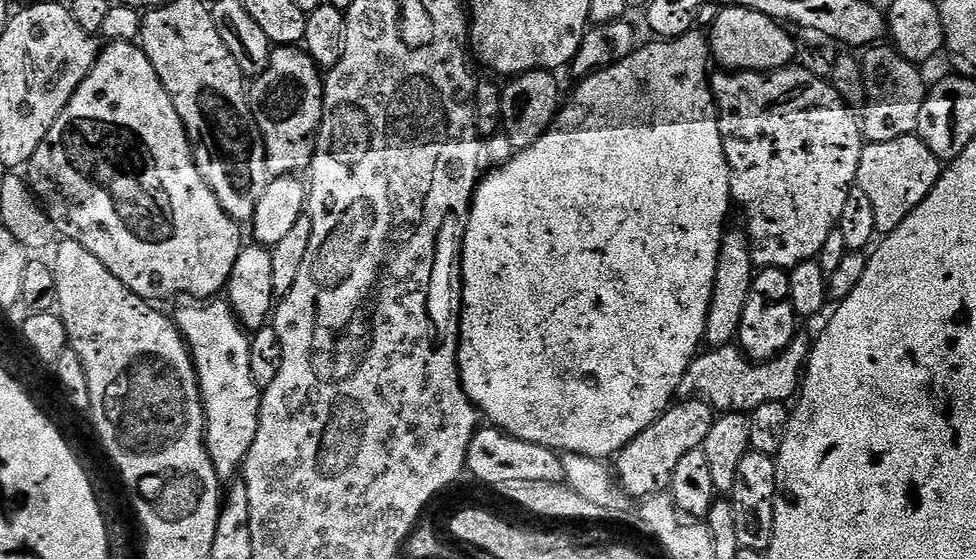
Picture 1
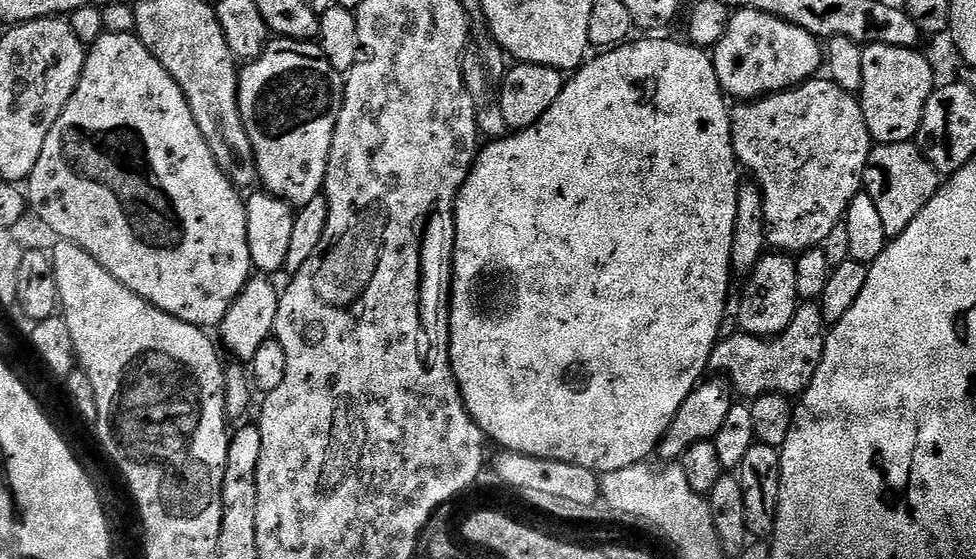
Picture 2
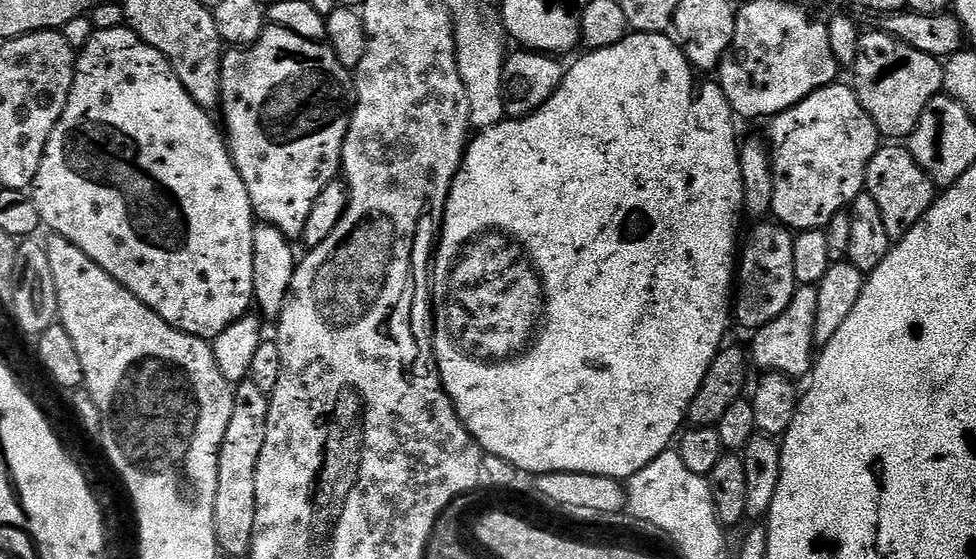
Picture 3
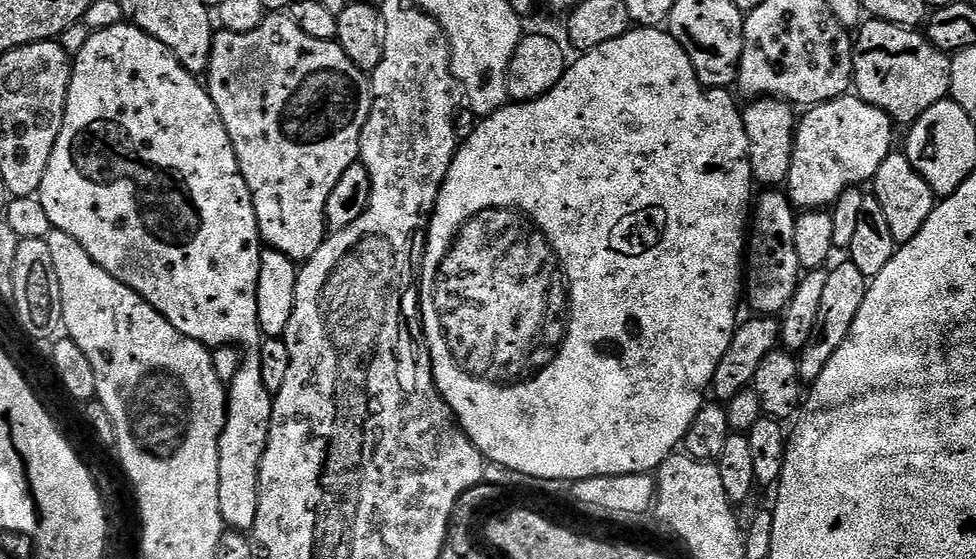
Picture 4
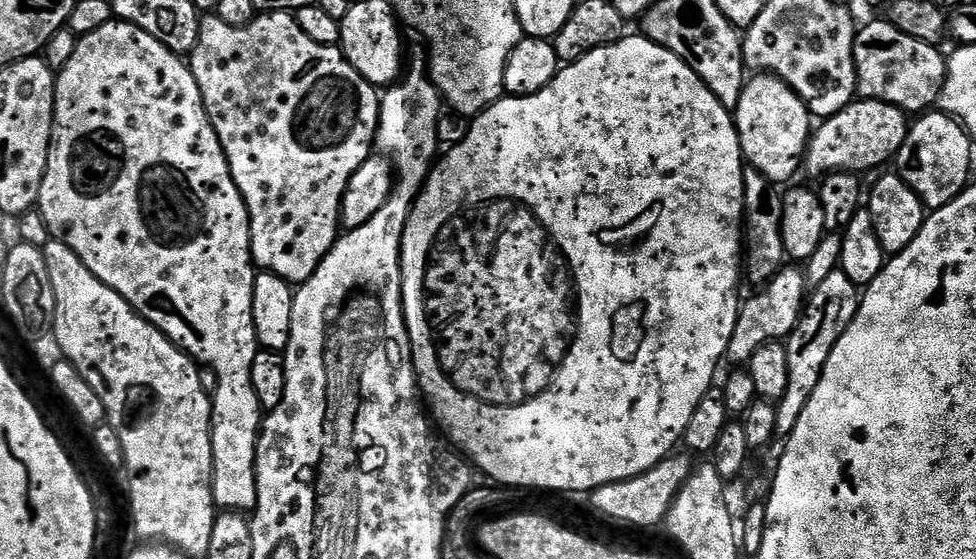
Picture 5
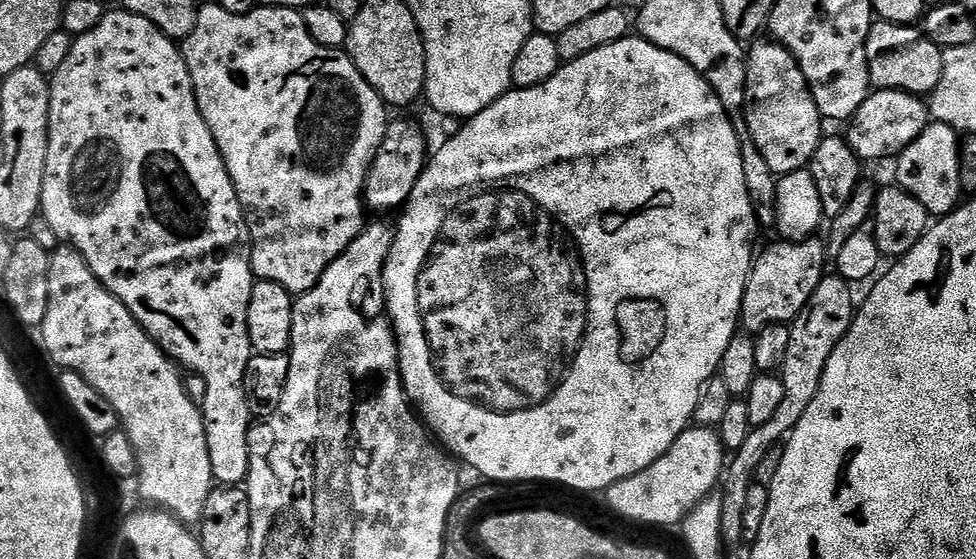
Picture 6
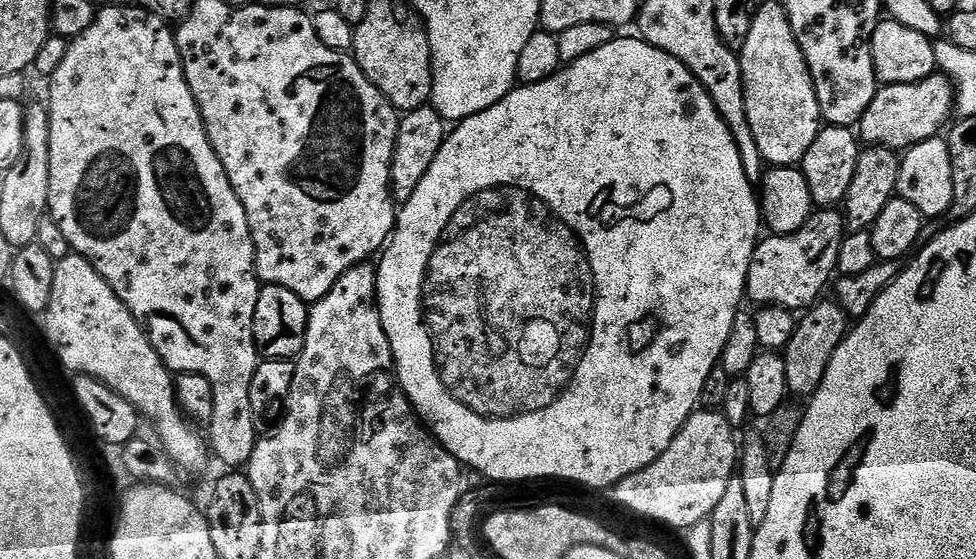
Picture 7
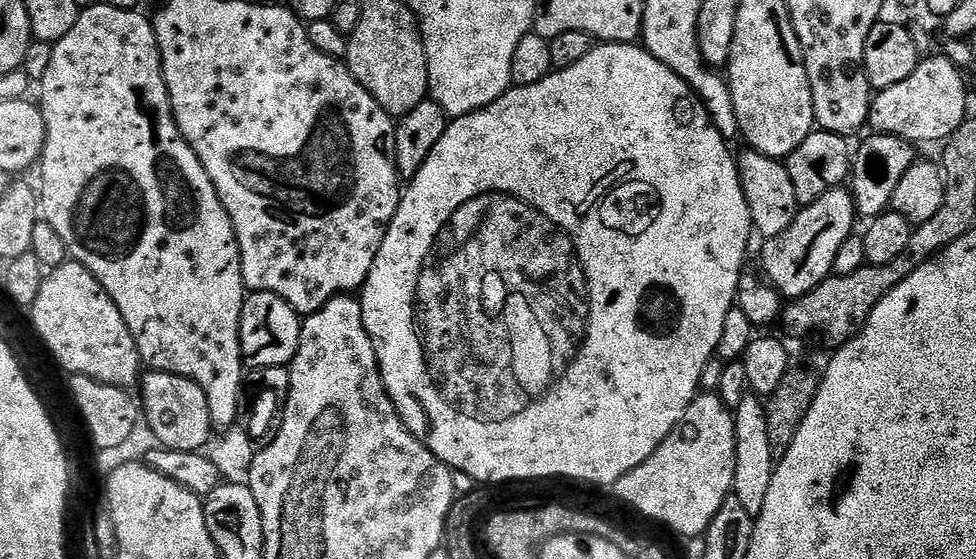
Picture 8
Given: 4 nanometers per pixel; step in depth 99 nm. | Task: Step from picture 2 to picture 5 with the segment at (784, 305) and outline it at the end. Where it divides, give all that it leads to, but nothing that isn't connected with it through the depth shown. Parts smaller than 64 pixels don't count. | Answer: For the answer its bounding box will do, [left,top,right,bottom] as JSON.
[742,166,785,286]

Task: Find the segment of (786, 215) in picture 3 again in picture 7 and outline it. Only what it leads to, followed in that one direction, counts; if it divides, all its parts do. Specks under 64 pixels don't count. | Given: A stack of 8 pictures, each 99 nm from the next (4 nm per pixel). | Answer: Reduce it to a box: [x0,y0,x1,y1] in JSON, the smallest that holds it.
[858,74,953,150]

